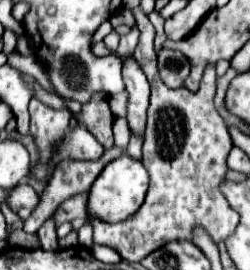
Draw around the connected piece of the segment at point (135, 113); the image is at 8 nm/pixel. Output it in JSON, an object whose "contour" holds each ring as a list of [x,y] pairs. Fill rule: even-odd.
{"contour":[[[130,56],[124,60],[122,66],[122,76],[126,90],[130,94],[128,100],[128,124],[134,134],[144,134],[146,126],[146,108],[148,108],[148,96],[150,96],[150,86],[148,80],[138,66],[138,62]]]}

